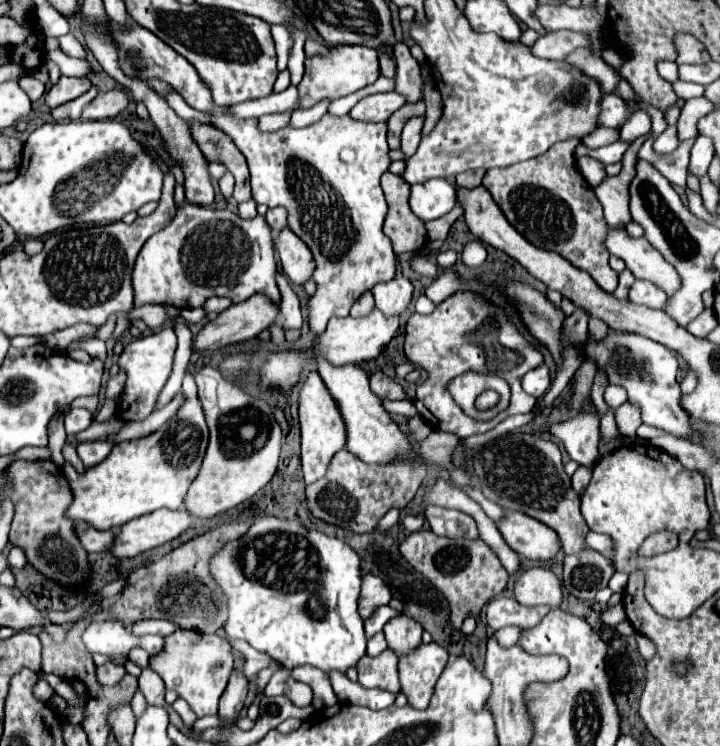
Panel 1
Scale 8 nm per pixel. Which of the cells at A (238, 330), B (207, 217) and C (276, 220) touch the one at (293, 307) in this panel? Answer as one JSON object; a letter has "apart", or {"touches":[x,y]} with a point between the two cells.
{"A":{"touches":[279,311]},"B":{"touches":[277,287]},"C":"apart"}

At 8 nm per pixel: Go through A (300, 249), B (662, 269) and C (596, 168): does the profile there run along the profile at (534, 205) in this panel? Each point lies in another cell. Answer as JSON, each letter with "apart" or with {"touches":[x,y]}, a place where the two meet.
{"A":"apart","B":{"touches":[604,244]},"C":{"touches":[582,175]}}

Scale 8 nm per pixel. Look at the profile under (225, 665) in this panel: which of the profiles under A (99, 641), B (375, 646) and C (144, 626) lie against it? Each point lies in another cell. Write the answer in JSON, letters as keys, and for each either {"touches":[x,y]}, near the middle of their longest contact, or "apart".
{"A":{"touches":[161,649]},"B":"apart","C":{"touches":[171,633]}}

